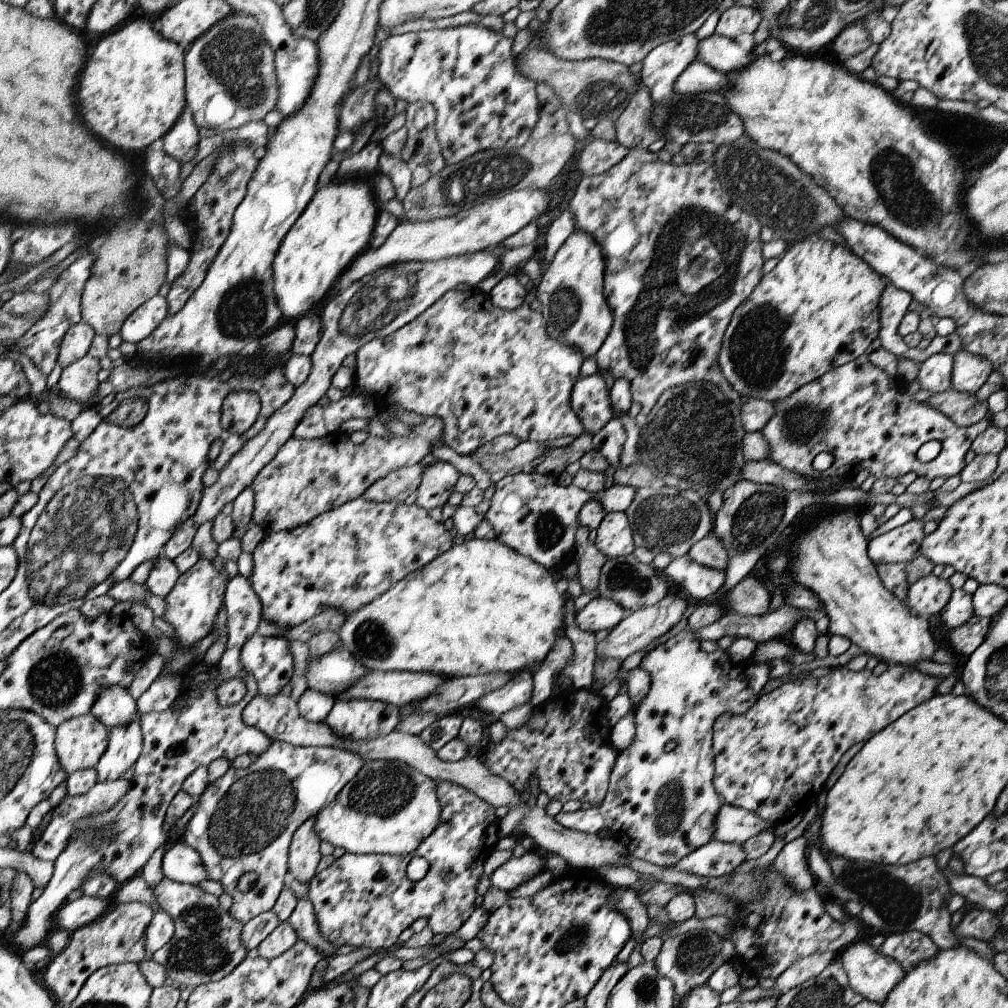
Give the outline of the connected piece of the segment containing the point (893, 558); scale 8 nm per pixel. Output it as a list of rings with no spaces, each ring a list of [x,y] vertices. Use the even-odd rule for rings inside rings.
[[[912,517],[906,524],[880,534],[868,542],[868,558],[874,562],[874,566],[912,561],[914,554],[920,551],[925,537],[923,523],[918,519]]]

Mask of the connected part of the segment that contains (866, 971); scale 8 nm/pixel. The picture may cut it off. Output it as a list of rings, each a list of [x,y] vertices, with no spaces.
[[[862,938],[839,952],[837,959],[841,961],[848,976],[848,984],[856,994],[860,994],[860,996],[863,996],[866,1000],[870,1000],[870,1002],[884,1004],[888,998],[888,994],[906,976],[908,968],[896,962],[896,960],[880,954],[878,949],[876,950],[876,948],[870,946],[870,943],[869,940]]]

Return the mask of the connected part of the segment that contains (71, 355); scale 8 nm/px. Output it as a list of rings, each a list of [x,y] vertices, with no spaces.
[[[83,320],[78,324],[72,325],[71,330],[63,338],[60,345],[58,362],[61,368],[68,368],[72,362],[80,360],[86,356],[92,339],[97,334],[95,330],[88,326]]]

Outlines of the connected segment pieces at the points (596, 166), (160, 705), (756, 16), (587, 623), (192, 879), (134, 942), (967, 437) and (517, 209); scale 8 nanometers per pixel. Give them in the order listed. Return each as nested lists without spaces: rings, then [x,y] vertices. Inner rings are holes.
[[[595,139],[586,147],[581,147],[581,151],[576,164],[577,170],[584,177],[593,177],[616,166],[622,158],[626,158],[629,150],[617,140],[606,142],[606,140]]]
[[[157,676],[150,687],[136,701],[138,714],[162,712],[170,707],[183,685],[183,676]]]
[[[734,4],[721,13],[715,33],[734,40],[740,34],[754,34],[762,21],[760,12],[753,7]]]
[[[595,597],[584,608],[574,614],[577,627],[586,632],[598,630],[612,630],[616,628],[628,614],[620,604],[616,604],[610,597]]]
[[[184,840],[163,854],[161,865],[163,876],[179,883],[197,885],[208,879],[199,852]]]
[[[142,902],[132,904],[115,904],[100,918],[82,928],[77,928],[70,934],[67,946],[60,954],[51,954],[49,962],[44,968],[44,986],[54,994],[61,1007],[74,1002],[84,982],[99,968],[106,965],[122,964],[123,962],[140,962],[146,954],[144,943],[146,928],[154,916],[152,906]]]
[[[861,354],[856,360],[802,385],[788,398],[773,402],[776,412],[761,430],[772,446],[771,461],[802,476],[822,480],[852,478],[863,468],[868,468],[877,479],[897,480],[913,472],[932,481],[959,474],[965,467],[964,457],[973,439],[992,423],[990,417],[972,426],[960,427],[926,401],[916,403],[906,392],[907,378],[904,381],[891,379],[886,370],[872,365],[868,356]],[[929,440],[938,440],[942,444],[941,451],[933,461],[921,462],[916,452]],[[821,452],[829,452],[834,458],[828,472],[820,472],[812,466]]]
[[[526,188],[518,192],[506,192],[503,196],[492,196],[480,201],[468,210],[461,210],[454,216],[408,222],[404,216],[403,204],[395,197],[386,203],[378,203],[380,210],[389,212],[398,218],[398,226],[386,238],[386,242],[378,248],[369,248],[364,254],[359,254],[352,264],[342,272],[334,289],[346,290],[368,274],[376,270],[400,264],[400,262],[426,262],[457,257],[463,254],[474,254],[483,250],[494,250],[508,236],[516,234],[536,218],[545,218],[550,204],[550,192],[540,188]]]

